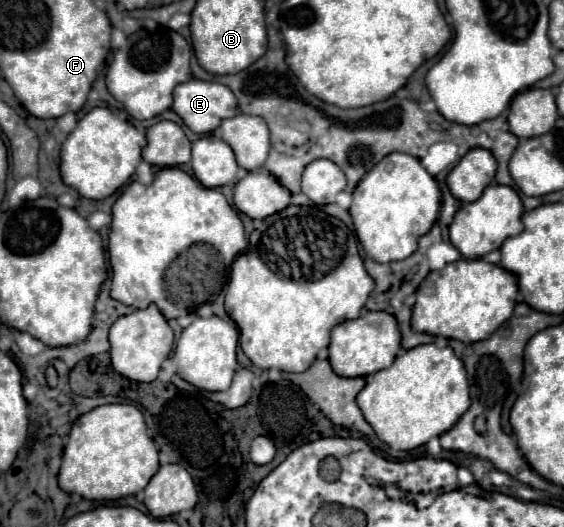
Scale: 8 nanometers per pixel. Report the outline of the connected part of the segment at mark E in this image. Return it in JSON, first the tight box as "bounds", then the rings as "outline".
{"bounds":[172,80,238,134],"outline":[[[188,80],[174,88],[174,104],[172,110],[184,120],[184,124],[196,134],[214,132],[224,118],[232,118],[238,114],[238,100],[232,90],[218,82],[204,82],[204,80]]]}

